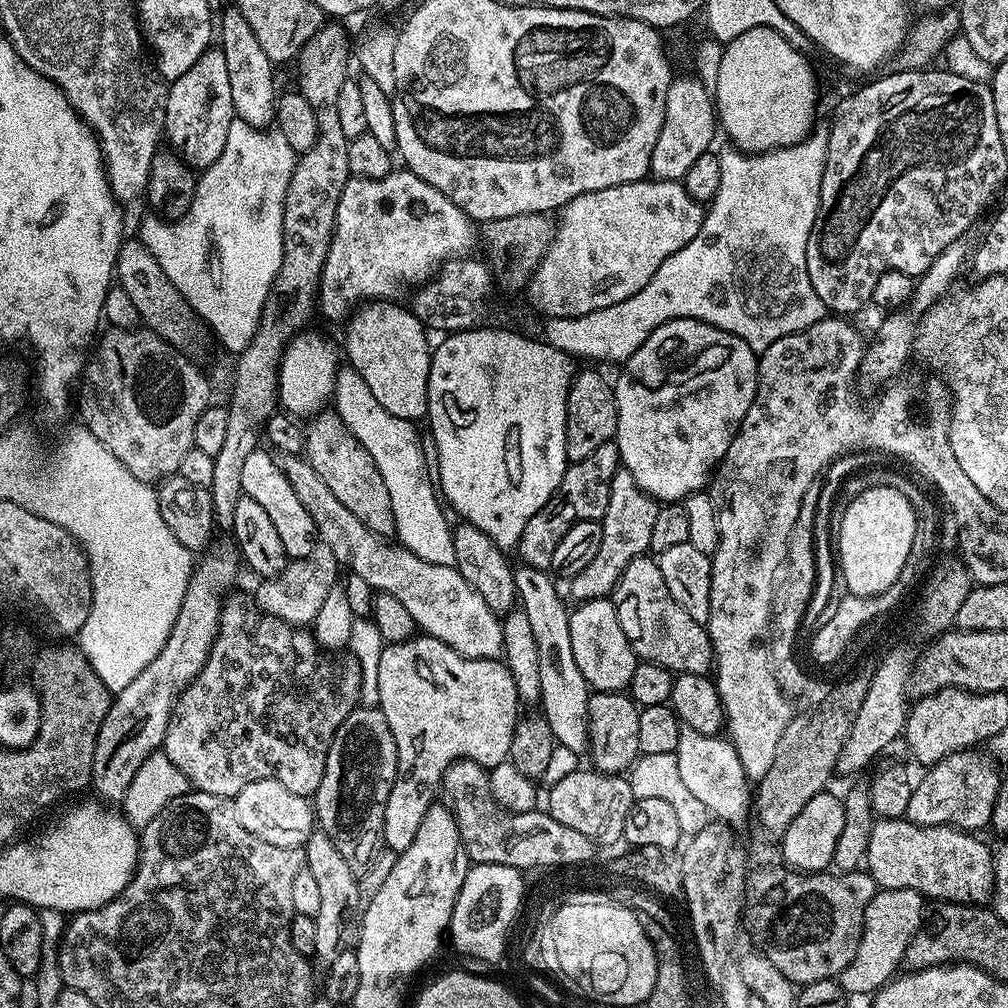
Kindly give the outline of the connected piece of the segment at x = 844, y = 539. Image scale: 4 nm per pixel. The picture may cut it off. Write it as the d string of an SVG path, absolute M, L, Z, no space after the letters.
M876 486L865 490L846 508L838 535L838 569L846 576L846 583L853 596L878 596L899 579L910 556L911 543L915 534L914 510L906 494L890 486Z

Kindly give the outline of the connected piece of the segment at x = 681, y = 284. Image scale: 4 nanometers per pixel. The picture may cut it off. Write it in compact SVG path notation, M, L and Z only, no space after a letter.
M813 123L812 131L805 140L785 148L751 153L728 146L725 152L721 151L722 183L718 186L718 194L707 205L698 234L694 234L694 238L690 238L690 242L686 242L678 254L670 254L670 258L658 266L654 278L650 278L650 282L646 282L638 294L590 314L545 319L542 333L544 343L573 358L581 356L584 360L623 362L631 358L638 346L646 342L648 335L667 320L701 320L742 338L752 352L759 354L778 342L778 338L806 330L814 326L814 322L824 319L824 303L822 298L818 298L806 270L806 242L820 205L820 187L830 131L827 123L820 123Z

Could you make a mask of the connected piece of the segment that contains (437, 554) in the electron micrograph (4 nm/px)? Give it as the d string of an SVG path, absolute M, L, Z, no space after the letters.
M349 366L341 367L337 372L332 400L336 415L342 418L346 430L350 430L350 434L354 434L354 438L366 446L366 454L374 458L374 466L378 466L378 474L382 474L386 490L390 490L390 506L394 506L399 543L422 558L422 562L430 562L434 566L455 565L453 527L444 517L446 508L438 495L433 473L429 472L424 460L422 436L420 432L416 433L417 425L413 421L394 417L384 410L366 386L362 375Z

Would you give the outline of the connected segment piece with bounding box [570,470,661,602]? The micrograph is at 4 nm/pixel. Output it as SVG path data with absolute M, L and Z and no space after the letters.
M619 471L610 482L610 502L606 506L606 514L600 521L602 526L602 546L598 546L598 554L594 554L590 566L582 570L582 574L571 577L573 601L602 600L611 597L616 584L622 578L622 570L634 558L645 555L650 549L650 533L654 530L654 522L658 519L661 505L638 487L634 482L634 474Z

